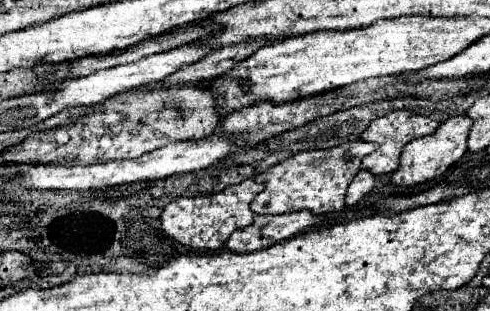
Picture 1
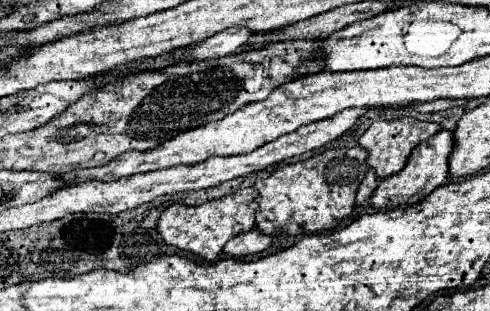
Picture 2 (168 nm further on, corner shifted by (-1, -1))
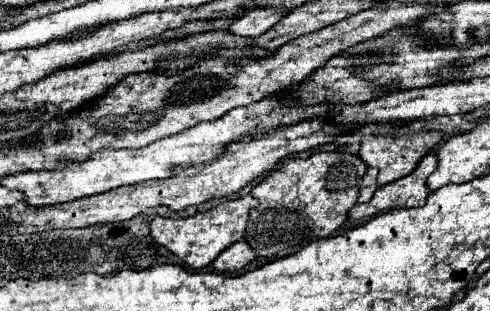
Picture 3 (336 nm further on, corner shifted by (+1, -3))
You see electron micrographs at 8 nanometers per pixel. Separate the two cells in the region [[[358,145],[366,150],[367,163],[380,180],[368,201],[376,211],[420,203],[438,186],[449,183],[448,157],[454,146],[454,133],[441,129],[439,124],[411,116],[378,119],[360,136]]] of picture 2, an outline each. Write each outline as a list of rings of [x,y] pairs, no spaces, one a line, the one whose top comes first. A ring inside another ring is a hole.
[[[399,117],[374,121],[373,124],[360,136],[358,145],[366,150],[367,163],[374,169],[379,180],[392,176],[406,166],[412,149],[421,142],[425,142],[441,130],[439,124],[430,121],[421,121],[413,117]]]
[[[441,129],[429,140],[421,142],[412,149],[409,160],[401,170],[392,176],[381,179],[374,190],[368,204],[376,211],[393,209],[393,207],[406,207],[422,202],[426,196],[436,190],[438,186],[449,183],[448,157],[454,146],[453,131]]]

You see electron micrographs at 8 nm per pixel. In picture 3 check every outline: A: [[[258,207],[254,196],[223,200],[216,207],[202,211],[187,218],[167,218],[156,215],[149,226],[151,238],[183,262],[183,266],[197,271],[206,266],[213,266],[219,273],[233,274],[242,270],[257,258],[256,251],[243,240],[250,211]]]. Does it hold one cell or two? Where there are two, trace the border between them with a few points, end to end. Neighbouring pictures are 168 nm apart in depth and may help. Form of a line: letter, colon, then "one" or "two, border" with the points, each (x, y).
A: two, border (242, 239), (240, 238), (226, 247), (211, 265)

